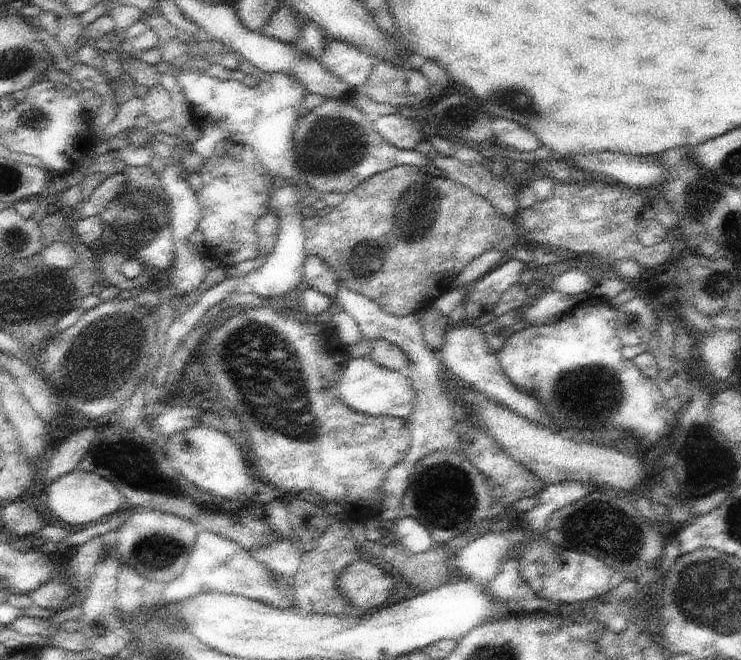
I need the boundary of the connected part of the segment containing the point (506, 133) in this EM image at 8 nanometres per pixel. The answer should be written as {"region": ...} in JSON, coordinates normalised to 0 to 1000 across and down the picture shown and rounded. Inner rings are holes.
{"region":[[[669,177],[668,180],[664,185],[667,206],[669,211],[683,215],[688,221],[688,227],[722,230],[733,221],[718,200],[695,183],[679,177]]]}

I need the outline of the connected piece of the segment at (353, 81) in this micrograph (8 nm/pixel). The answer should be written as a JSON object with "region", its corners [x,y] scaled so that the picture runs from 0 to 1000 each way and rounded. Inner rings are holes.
{"region":[[[444,59],[439,79],[426,92],[471,130],[486,135],[498,124],[506,94],[493,80],[455,59]]]}

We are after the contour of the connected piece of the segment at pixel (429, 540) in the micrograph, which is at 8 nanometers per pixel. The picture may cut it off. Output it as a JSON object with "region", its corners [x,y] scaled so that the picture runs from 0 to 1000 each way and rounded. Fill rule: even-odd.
{"region":[[[544,782],[534,792],[533,815],[540,818],[545,830],[551,830],[553,836],[570,838],[588,827],[578,800],[560,785]]]}

